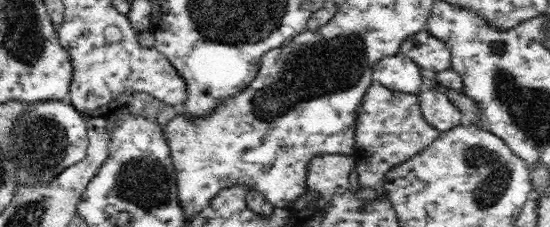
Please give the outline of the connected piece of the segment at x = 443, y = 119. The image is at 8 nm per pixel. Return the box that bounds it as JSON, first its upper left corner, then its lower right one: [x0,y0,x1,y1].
[418,89,465,132]

